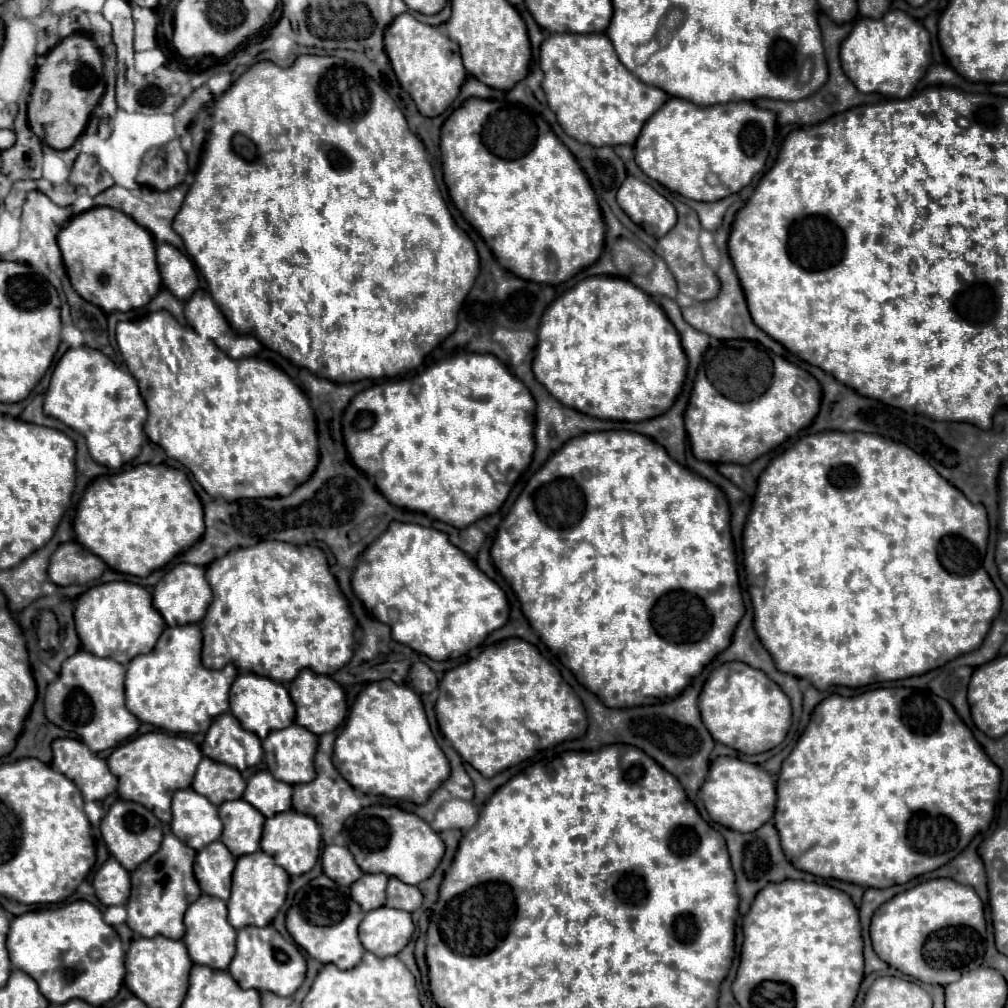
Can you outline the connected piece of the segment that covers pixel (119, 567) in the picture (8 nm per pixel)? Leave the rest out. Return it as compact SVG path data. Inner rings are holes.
M139 464L127 472L91 482L73 522L75 538L117 572L145 578L177 554L189 550L205 532L203 506L185 472L165 464Z

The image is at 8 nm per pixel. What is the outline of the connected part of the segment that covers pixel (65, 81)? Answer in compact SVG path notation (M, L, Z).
M71 34L43 56L29 98L29 126L51 148L67 150L83 134L89 116L105 92L103 58L97 44L85 34Z

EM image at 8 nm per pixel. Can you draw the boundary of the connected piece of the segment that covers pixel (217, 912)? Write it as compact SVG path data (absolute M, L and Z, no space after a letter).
M203 894L195 904L189 906L185 914L185 926L187 934L183 942L189 950L191 960L195 964L203 964L215 970L227 970L227 966L235 956L235 938L237 938L237 930L227 922L227 904L219 898Z

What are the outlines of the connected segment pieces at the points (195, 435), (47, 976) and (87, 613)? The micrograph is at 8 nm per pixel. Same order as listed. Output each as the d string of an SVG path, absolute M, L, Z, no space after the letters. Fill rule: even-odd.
M165 310L139 320L119 322L117 344L129 372L139 382L149 410L145 422L147 438L189 468L207 494L227 502L289 496L299 484L309 480L319 462L315 414L305 392L281 368L255 356L233 360L213 340L203 340L193 328L183 328Z
M85 900L33 910L11 920L7 938L13 968L27 972L51 1004L79 998L103 1006L117 996L125 976L125 952L113 926L105 924L99 908Z
M109 582L89 588L77 600L75 626L79 628L79 638L87 652L129 664L135 656L151 652L165 630L165 620L153 608L147 588L131 582Z

